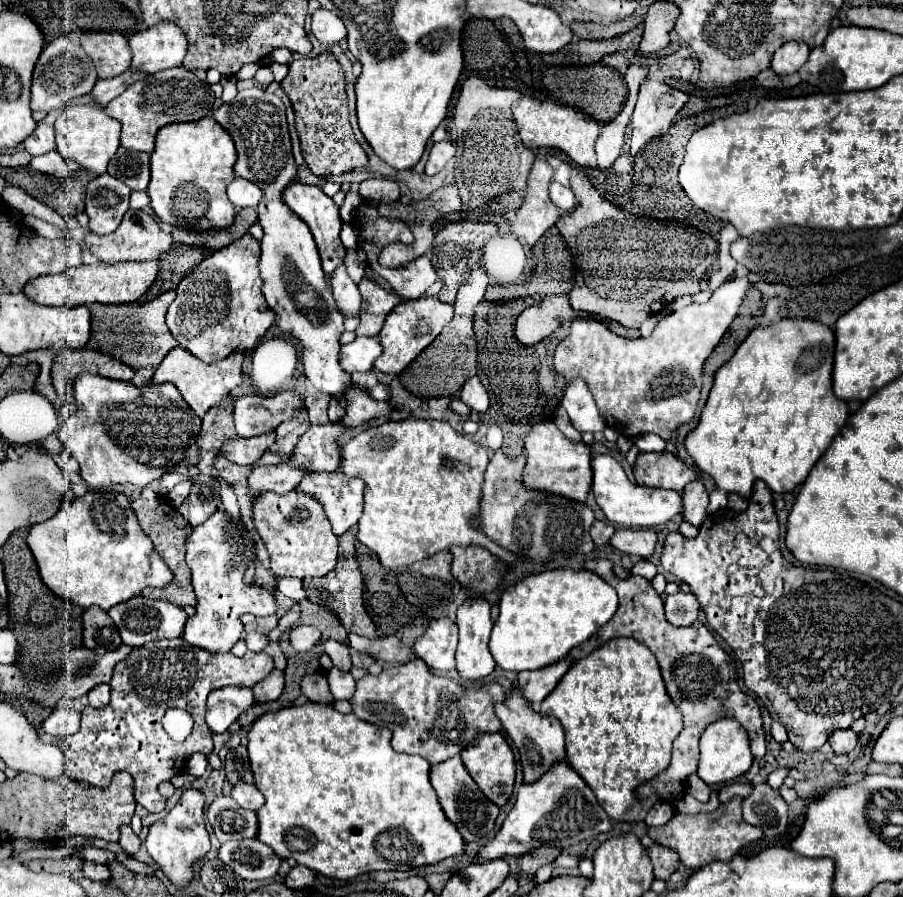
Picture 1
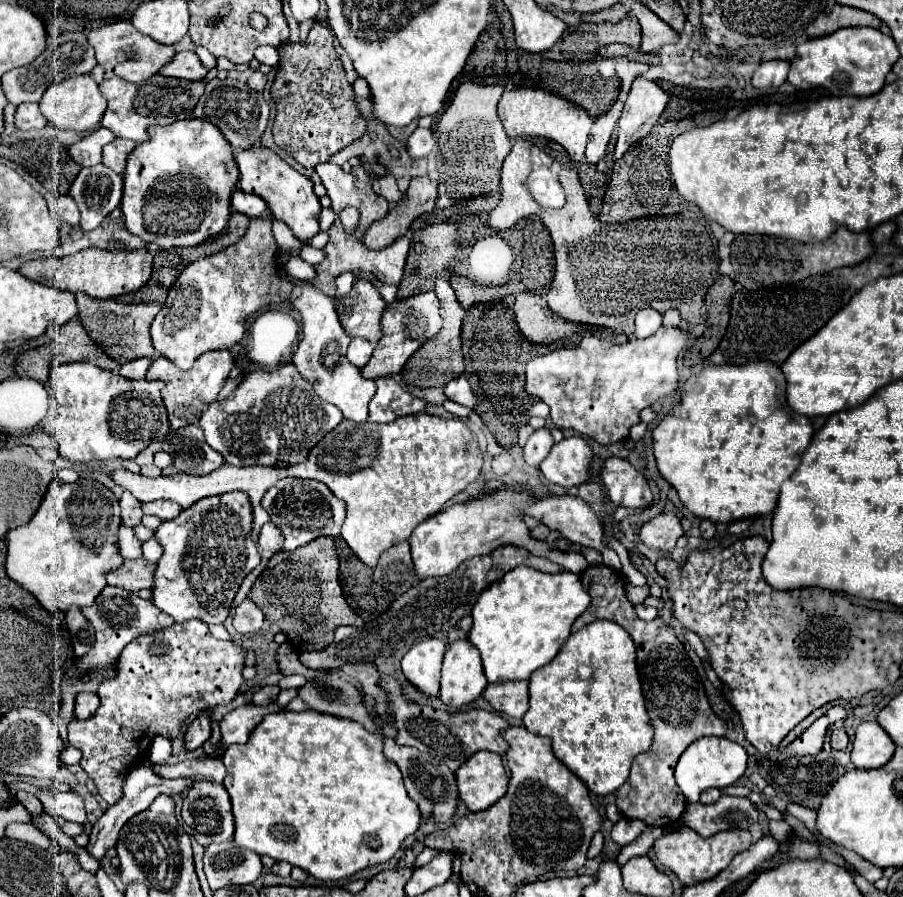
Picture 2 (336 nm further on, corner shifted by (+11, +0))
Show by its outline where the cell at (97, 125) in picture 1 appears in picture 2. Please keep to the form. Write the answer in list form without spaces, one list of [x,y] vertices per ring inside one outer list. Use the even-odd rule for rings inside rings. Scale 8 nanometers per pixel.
[[[81,74],[73,76],[67,80],[57,80],[53,82],[47,92],[43,94],[39,108],[43,116],[57,128],[57,130],[75,130],[75,132],[85,132],[91,130],[103,116],[107,108],[105,96],[99,92],[97,82],[91,78],[91,74]]]

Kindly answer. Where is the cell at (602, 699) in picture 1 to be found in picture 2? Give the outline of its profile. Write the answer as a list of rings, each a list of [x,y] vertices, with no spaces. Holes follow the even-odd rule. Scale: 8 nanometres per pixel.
[[[595,620],[583,626],[579,632],[573,632],[553,662],[537,668],[537,672],[531,674],[529,700],[529,710],[523,716],[525,728],[533,734],[551,738],[557,760],[579,776],[595,794],[615,792],[627,780],[633,758],[641,752],[647,752],[653,742],[653,726],[645,712],[635,664],[635,644],[631,636],[611,620]]]

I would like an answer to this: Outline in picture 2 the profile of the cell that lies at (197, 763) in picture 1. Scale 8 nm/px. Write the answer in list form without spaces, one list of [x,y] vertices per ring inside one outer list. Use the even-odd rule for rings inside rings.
[[[155,736],[151,746],[149,746],[149,760],[153,764],[165,764],[167,758],[171,756],[171,742],[165,736]]]

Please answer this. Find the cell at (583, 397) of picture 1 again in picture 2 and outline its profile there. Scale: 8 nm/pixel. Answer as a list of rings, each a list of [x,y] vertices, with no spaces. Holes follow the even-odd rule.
[[[539,428],[525,442],[523,460],[531,466],[539,466],[545,460],[545,456],[549,454],[551,446],[553,446],[553,438],[549,434],[549,428]]]

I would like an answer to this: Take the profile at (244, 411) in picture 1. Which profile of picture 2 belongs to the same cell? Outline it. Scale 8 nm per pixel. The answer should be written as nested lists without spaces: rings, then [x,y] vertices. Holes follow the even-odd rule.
[[[285,364],[273,372],[255,370],[247,374],[235,388],[235,394],[209,404],[199,420],[199,428],[207,444],[221,452],[227,464],[269,466],[305,462],[313,444],[341,420],[341,410],[321,400],[293,364]]]

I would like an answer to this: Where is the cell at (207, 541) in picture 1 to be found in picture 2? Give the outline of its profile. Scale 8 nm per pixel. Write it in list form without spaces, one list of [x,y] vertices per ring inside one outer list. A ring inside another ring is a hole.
[[[227,492],[197,500],[173,520],[155,530],[163,548],[153,576],[151,600],[175,622],[199,618],[205,624],[223,624],[243,578],[259,566],[257,544],[251,538],[253,508],[243,492]]]

